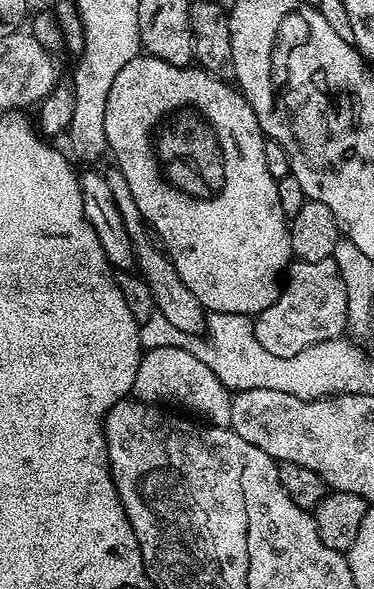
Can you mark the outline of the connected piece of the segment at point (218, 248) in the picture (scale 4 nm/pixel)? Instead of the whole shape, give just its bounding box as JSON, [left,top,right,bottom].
[105,56,291,316]

